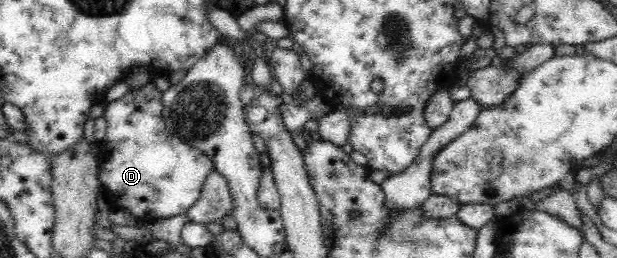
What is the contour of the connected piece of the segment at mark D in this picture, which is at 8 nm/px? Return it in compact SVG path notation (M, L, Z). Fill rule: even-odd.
M152 82L139 89L128 91L120 100L109 102L103 117L106 118L106 146L102 150L103 159L99 163L99 181L106 192L106 202L113 210L124 209L142 223L150 223L157 218L170 218L187 210L198 200L204 178L214 168L202 151L176 140L165 128L162 117L162 93Z

